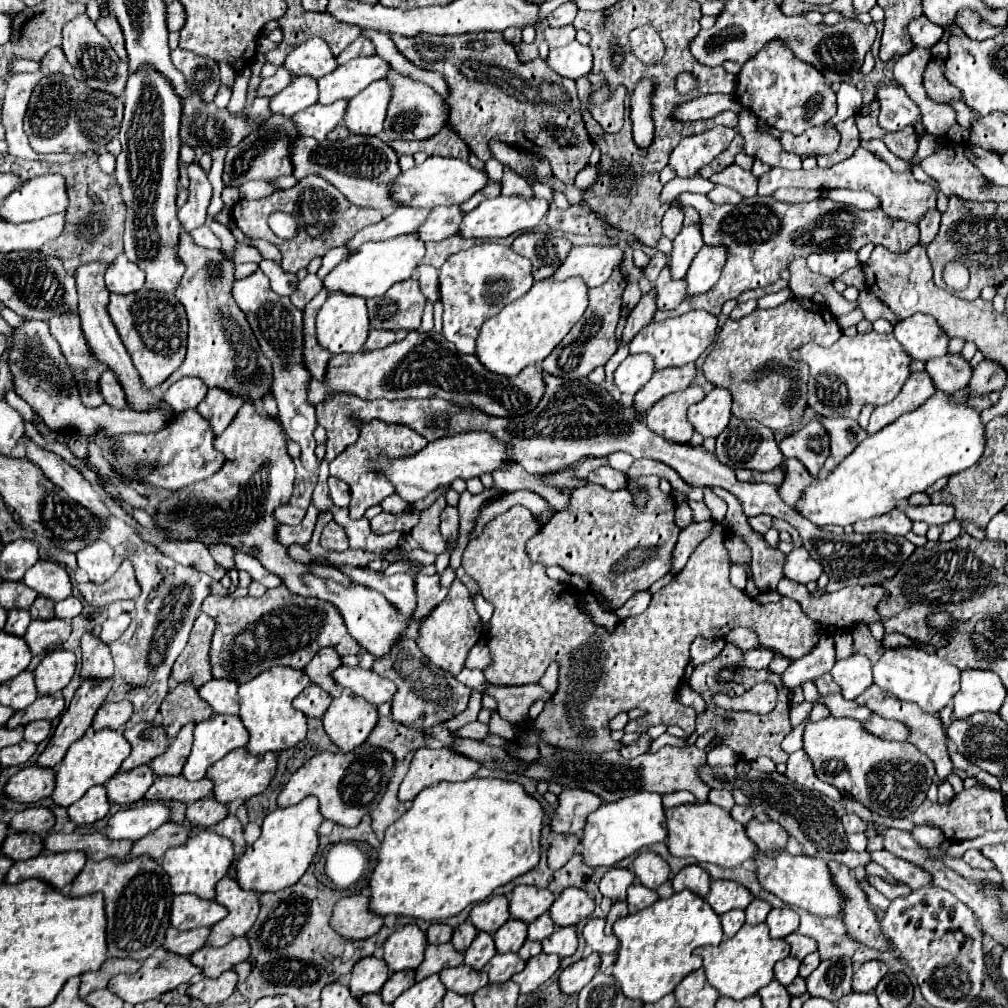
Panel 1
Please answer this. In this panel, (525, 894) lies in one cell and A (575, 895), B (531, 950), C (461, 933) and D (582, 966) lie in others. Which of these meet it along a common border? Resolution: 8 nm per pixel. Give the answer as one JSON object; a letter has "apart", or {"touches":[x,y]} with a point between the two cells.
{"A":{"touches":[551,904]},"B":"apart","C":"apart","D":"apart"}

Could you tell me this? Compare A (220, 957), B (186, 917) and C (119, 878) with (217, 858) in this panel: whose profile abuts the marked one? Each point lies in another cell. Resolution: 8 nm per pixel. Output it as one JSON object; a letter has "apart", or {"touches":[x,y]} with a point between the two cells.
{"A":"apart","B":{"touches":[195,895]},"C":{"touches":[168,880]}}

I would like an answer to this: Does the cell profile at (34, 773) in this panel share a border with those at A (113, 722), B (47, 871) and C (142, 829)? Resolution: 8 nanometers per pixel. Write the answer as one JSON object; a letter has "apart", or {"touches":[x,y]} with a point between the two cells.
{"A":"apart","B":"apart","C":"apart"}

